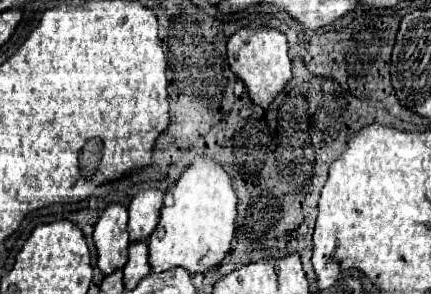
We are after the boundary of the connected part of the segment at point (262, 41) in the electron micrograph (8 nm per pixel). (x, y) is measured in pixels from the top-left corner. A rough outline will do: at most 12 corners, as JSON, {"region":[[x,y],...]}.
{"region":[[239,29],[227,61],[255,105],[269,109],[291,79],[277,29]]}

